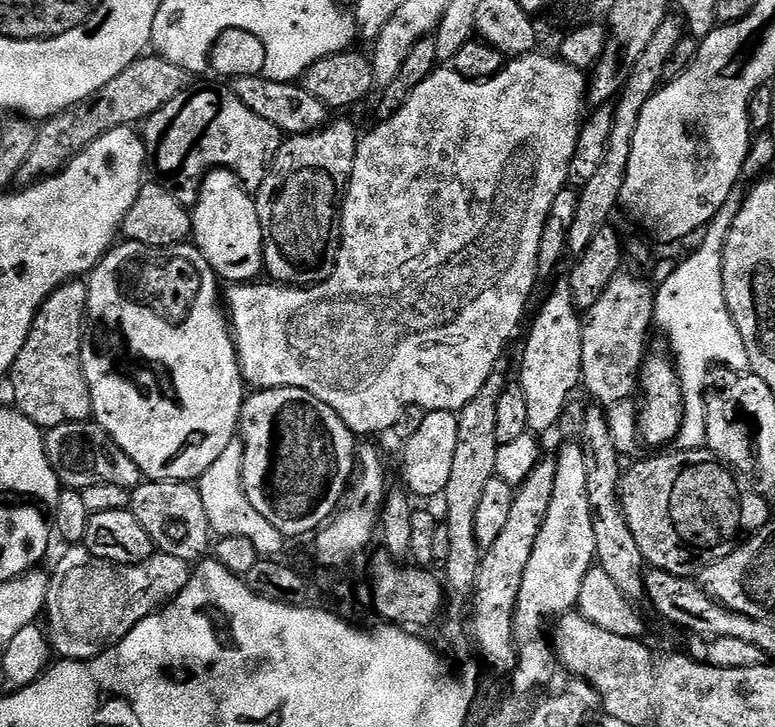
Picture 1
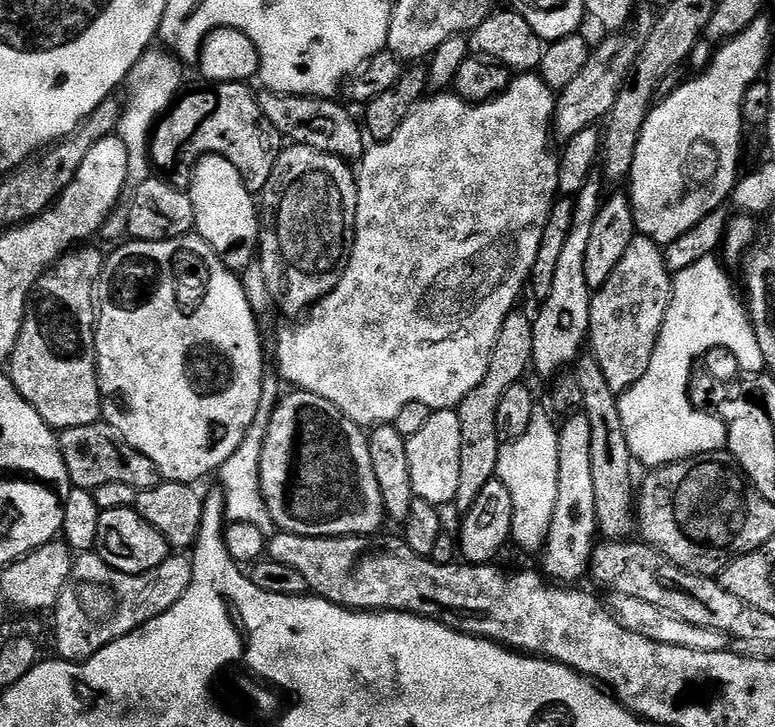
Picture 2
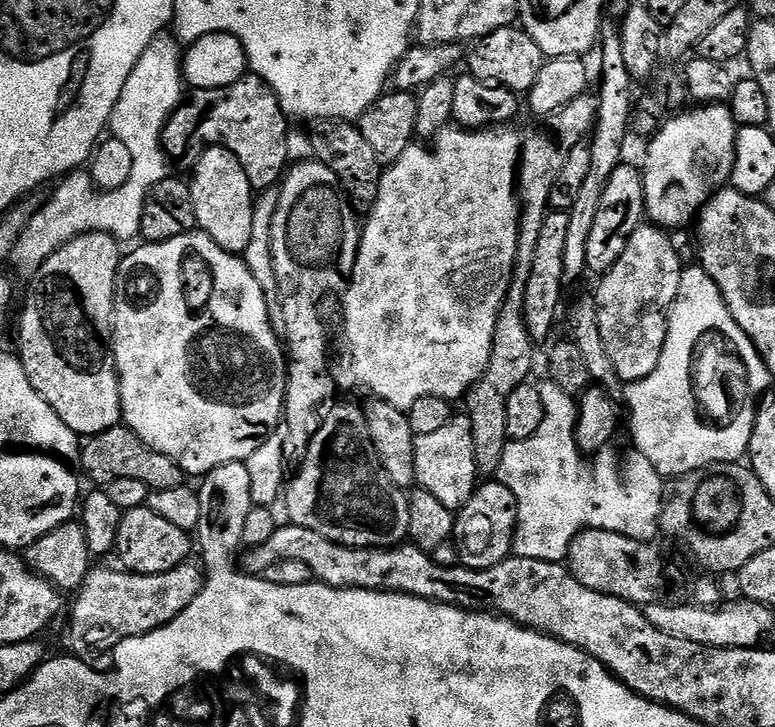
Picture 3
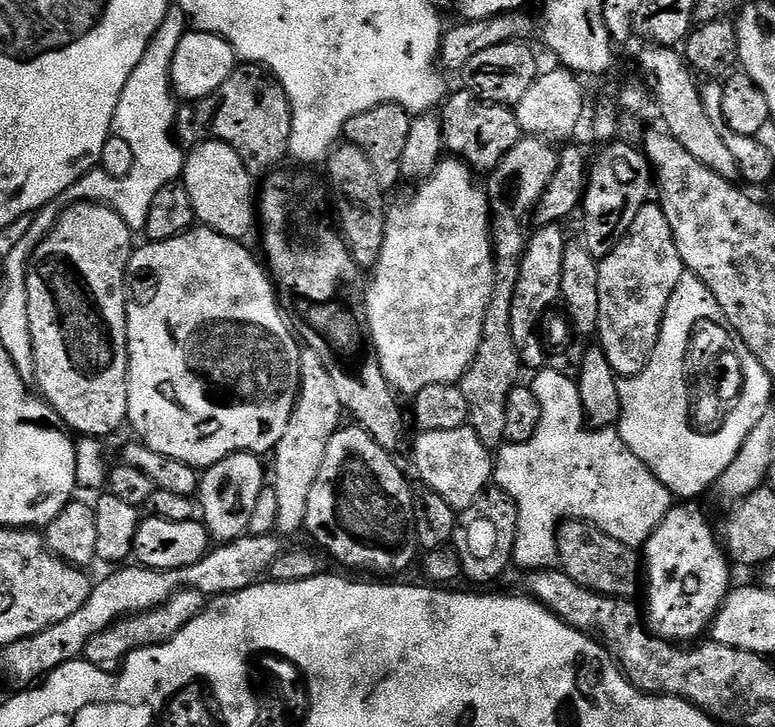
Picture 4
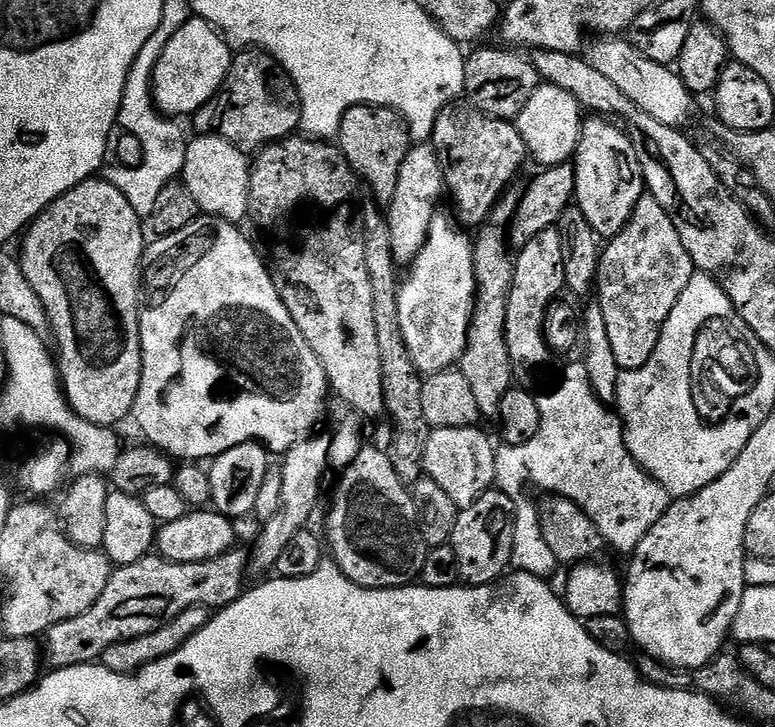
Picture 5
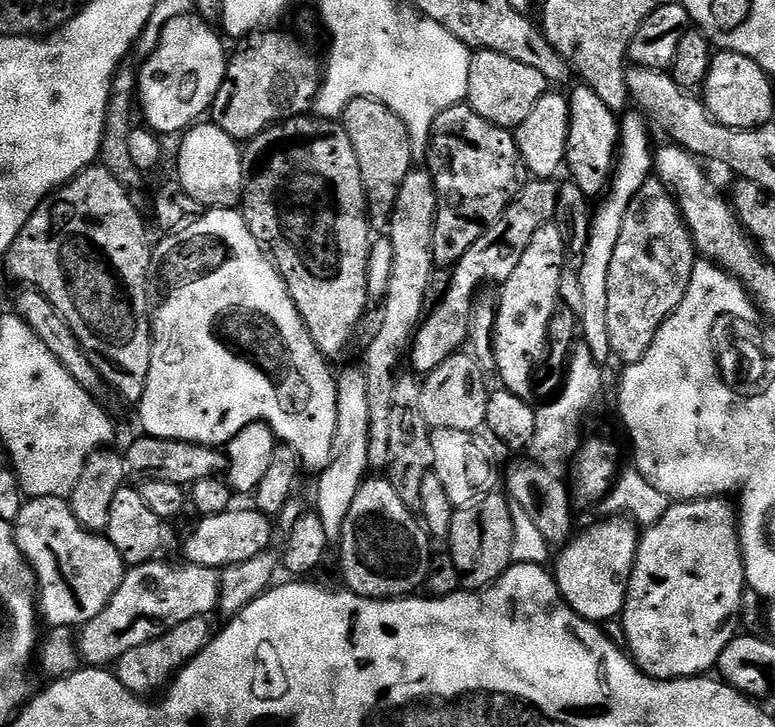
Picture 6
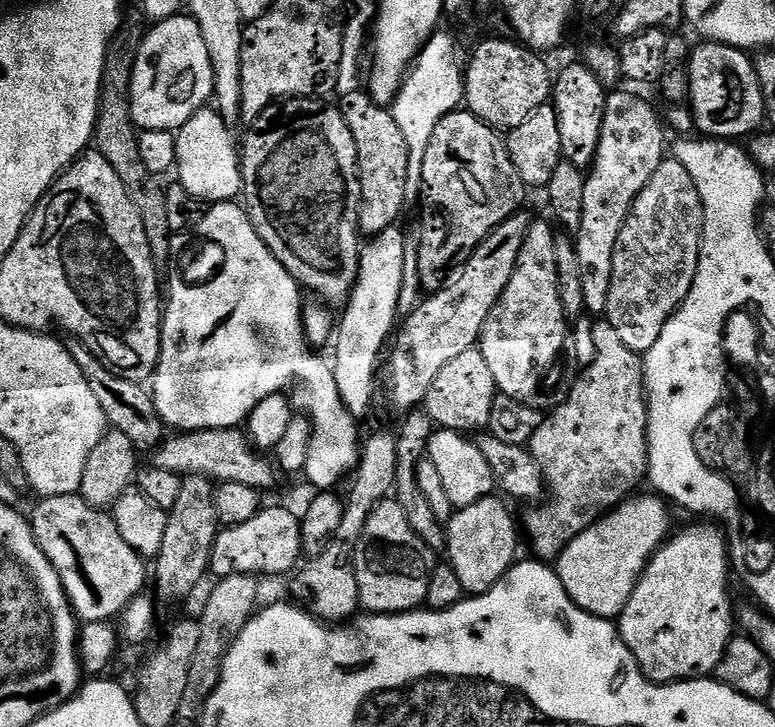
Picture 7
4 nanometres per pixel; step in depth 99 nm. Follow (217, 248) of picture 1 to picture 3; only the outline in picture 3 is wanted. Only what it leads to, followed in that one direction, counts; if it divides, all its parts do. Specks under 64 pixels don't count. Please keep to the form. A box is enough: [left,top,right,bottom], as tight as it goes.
[190,146,254,254]

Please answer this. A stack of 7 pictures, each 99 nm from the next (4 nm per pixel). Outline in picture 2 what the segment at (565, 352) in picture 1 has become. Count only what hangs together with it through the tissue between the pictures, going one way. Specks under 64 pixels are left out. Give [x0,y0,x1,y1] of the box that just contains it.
[532,174,605,376]

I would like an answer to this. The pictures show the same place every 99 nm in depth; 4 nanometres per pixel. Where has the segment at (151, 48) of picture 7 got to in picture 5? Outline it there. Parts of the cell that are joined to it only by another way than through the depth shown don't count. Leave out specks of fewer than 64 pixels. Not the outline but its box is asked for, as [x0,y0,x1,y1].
[152,18,233,118]

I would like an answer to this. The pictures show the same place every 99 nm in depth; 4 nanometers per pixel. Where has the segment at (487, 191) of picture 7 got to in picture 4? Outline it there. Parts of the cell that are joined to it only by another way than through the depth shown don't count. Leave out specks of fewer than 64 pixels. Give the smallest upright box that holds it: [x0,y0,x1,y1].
[439,90,522,174]

